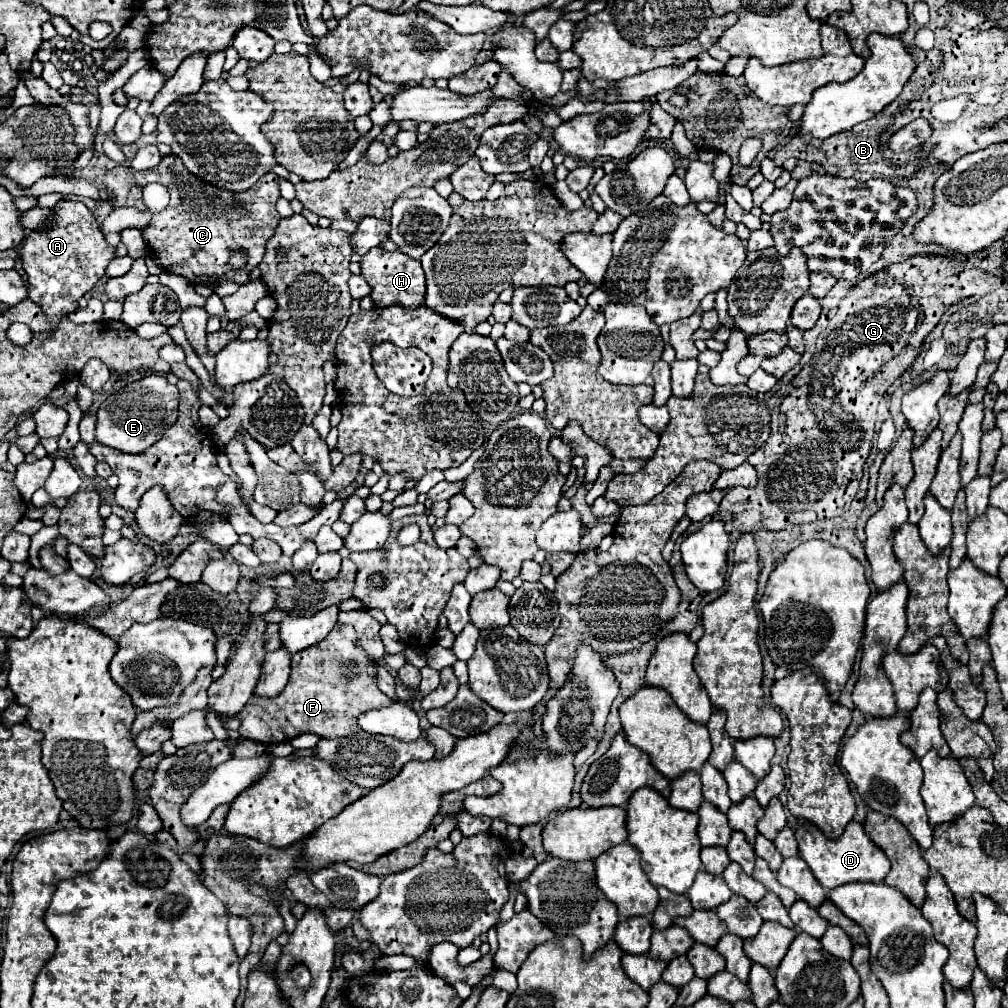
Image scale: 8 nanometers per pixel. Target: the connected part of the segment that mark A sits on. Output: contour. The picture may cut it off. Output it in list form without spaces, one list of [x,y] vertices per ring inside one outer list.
[[[60,200],[46,218],[42,230],[32,230],[20,246],[22,268],[28,278],[28,298],[42,306],[50,316],[52,326],[78,308],[78,298],[92,290],[104,276],[108,262],[114,258],[114,248],[106,242],[98,220],[82,202]]]

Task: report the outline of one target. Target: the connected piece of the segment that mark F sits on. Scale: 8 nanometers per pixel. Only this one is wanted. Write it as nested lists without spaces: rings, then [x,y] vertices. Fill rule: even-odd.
[[[338,624],[322,642],[296,652],[292,656],[292,672],[286,688],[274,698],[252,694],[244,710],[236,716],[240,720],[238,734],[262,744],[290,742],[304,732],[318,734],[320,738],[340,738],[360,732],[360,726],[356,726],[360,714],[390,706],[394,700],[378,690],[370,658],[358,648],[352,630],[354,628],[348,624]]]

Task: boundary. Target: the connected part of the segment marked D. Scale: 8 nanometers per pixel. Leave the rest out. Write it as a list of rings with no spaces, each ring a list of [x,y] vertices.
[[[856,820],[848,822],[844,834],[836,840],[828,840],[812,822],[800,822],[800,826],[796,828],[796,840],[800,858],[810,866],[812,874],[826,890],[850,882],[884,882],[884,878],[888,876],[890,862],[886,854],[866,836],[864,826]]]

